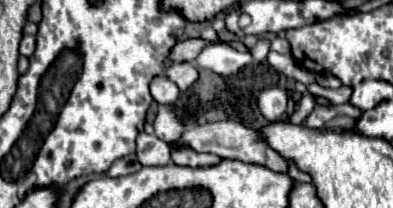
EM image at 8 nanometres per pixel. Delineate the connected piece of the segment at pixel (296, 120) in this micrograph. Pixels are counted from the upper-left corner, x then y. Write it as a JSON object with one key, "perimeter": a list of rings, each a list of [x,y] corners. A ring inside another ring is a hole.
{"perimeter":[[[306,91],[302,95],[299,108],[289,116],[289,121],[295,125],[301,124],[302,121],[312,112],[315,106],[315,96]]]}

